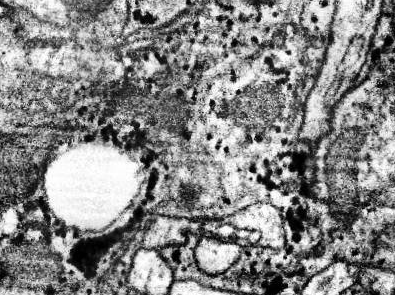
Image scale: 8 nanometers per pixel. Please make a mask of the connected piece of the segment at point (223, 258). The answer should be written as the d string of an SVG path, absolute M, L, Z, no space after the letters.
M200 237L194 257L196 265L206 275L220 275L224 273L238 257L242 247L234 241L220 241L214 237Z

